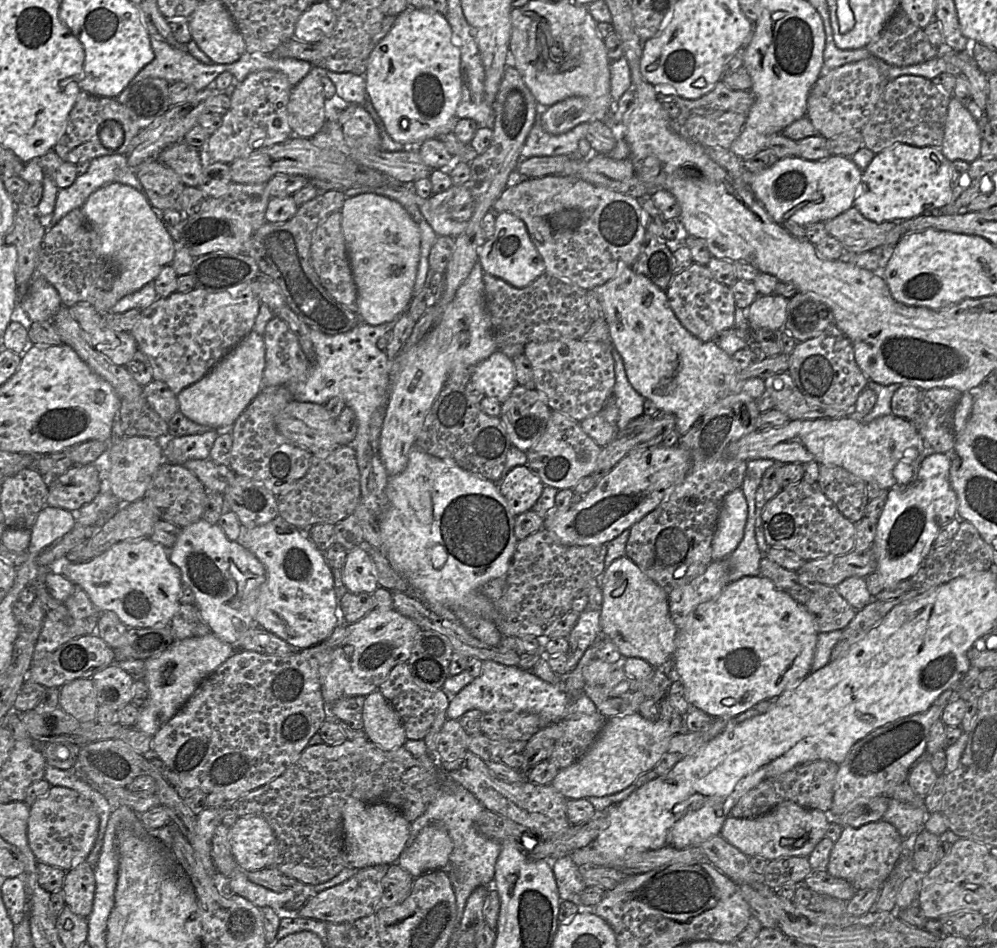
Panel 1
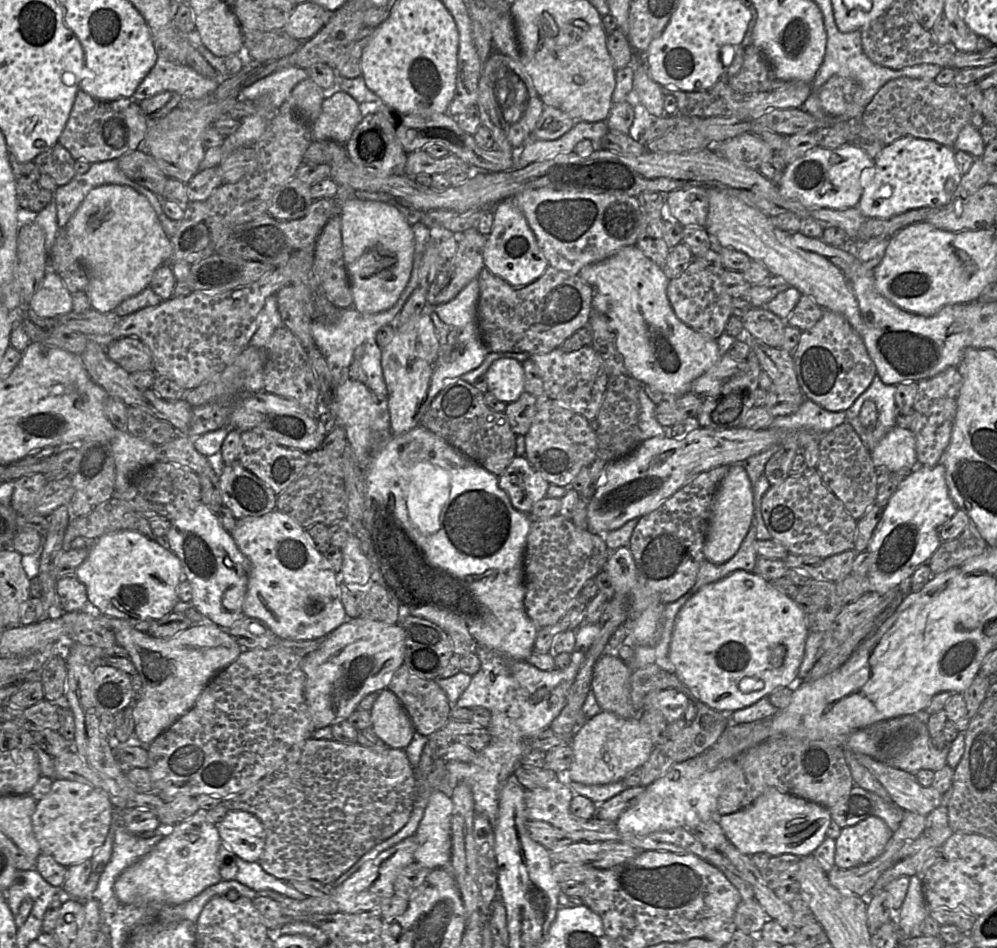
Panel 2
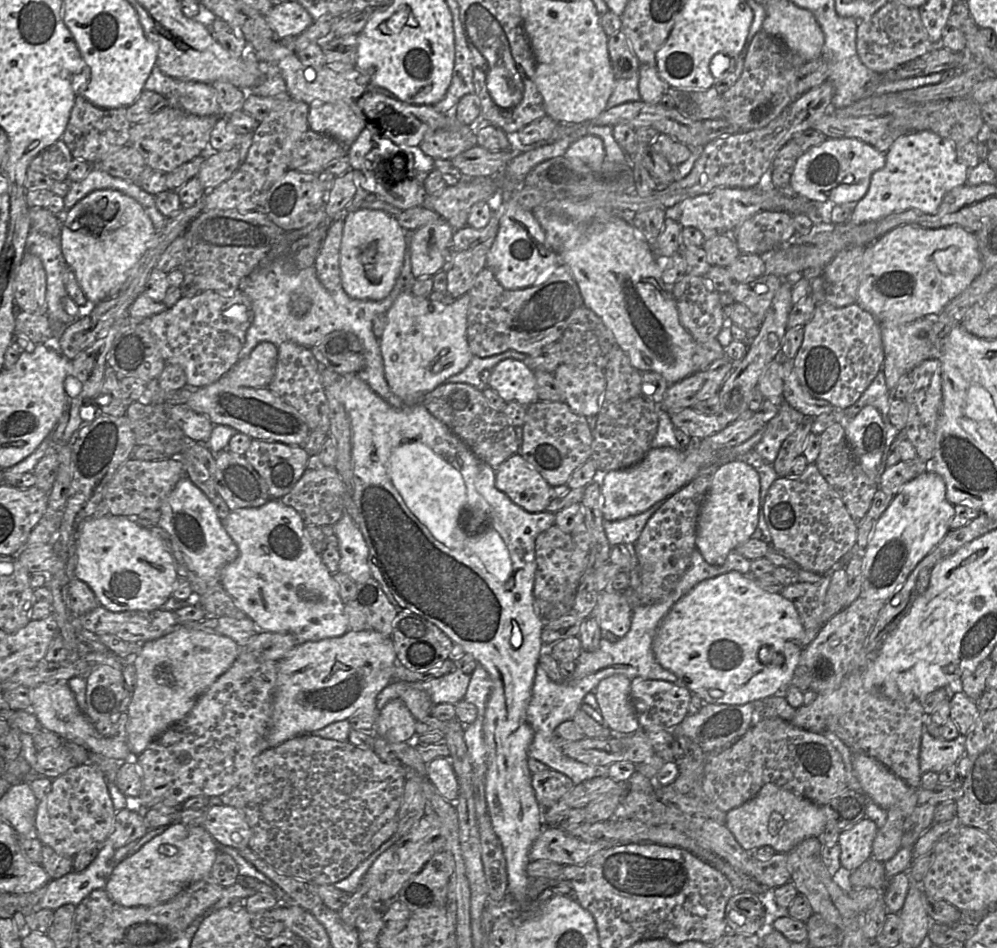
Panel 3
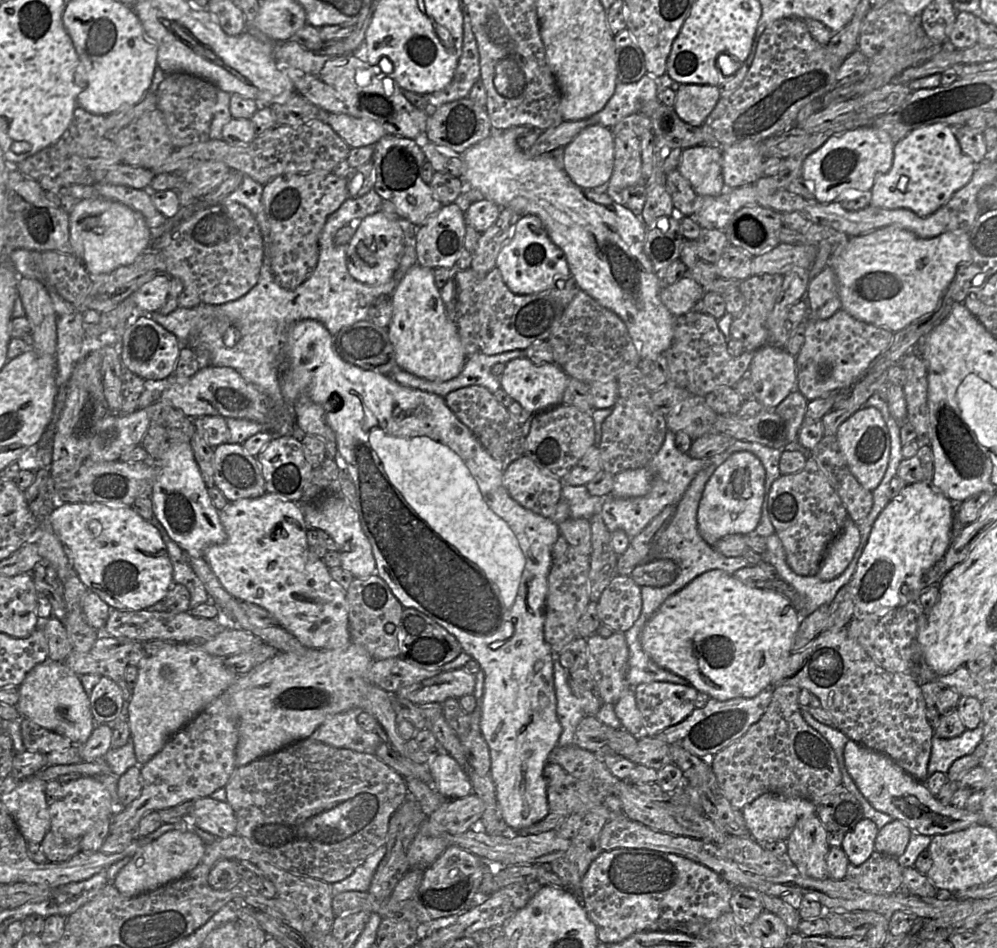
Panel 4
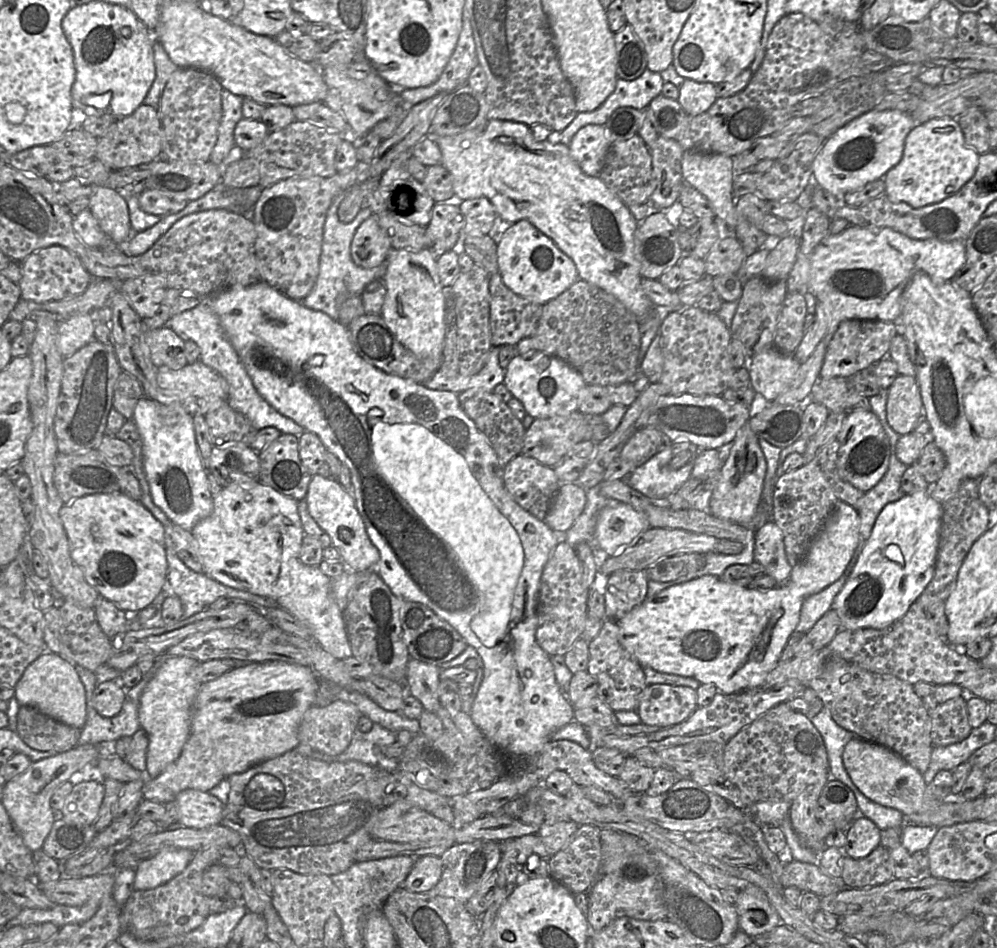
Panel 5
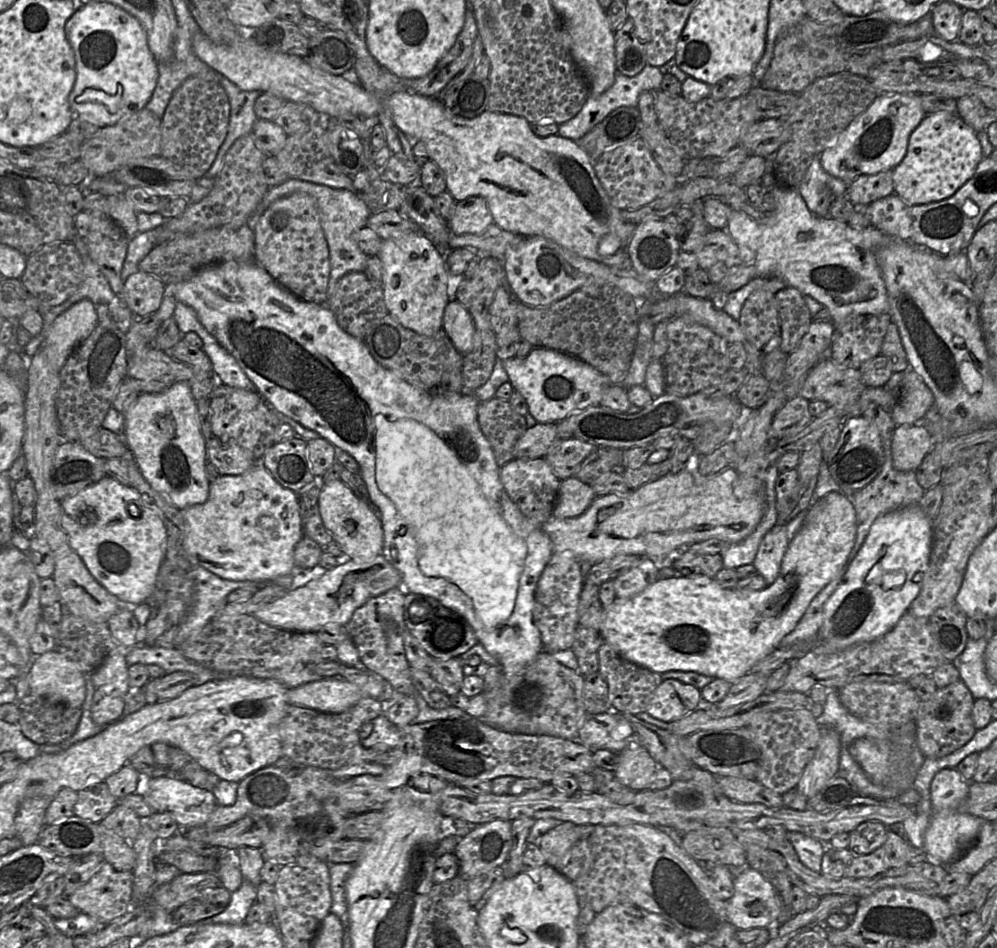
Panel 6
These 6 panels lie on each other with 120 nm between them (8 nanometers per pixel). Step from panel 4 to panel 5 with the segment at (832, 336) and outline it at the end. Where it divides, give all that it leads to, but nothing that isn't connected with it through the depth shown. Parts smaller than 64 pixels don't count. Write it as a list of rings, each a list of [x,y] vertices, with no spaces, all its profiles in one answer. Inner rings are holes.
[[[849,319],[842,321],[830,341],[819,379],[848,377],[874,366],[887,357],[891,342],[897,334],[895,322],[881,320]]]

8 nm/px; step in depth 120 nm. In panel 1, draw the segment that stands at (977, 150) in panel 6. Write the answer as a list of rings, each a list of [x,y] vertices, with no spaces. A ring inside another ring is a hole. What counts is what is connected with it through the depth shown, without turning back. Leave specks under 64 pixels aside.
[[[896,143],[876,154],[863,171],[864,187],[853,207],[875,223],[899,222],[939,210],[952,199],[951,166],[939,148]]]

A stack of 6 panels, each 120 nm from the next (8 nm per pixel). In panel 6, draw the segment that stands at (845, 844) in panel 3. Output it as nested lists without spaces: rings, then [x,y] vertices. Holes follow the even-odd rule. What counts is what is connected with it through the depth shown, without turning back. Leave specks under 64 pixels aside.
[[[878,821],[860,823],[849,833],[849,847],[856,855],[867,855],[883,847],[887,837],[887,827]]]

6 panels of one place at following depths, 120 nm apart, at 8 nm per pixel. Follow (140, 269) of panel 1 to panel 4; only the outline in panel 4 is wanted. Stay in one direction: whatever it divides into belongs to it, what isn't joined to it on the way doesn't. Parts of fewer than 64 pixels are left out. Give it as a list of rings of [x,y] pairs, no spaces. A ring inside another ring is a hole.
[[[100,196],[79,200],[69,213],[69,234],[74,255],[92,277],[132,264],[151,245],[151,229],[139,211]]]

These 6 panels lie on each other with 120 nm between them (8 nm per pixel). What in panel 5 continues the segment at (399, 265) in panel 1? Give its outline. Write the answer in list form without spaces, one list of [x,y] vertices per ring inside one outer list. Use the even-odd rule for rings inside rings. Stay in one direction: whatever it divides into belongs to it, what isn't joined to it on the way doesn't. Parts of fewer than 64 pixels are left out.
[[[376,215],[361,224],[351,243],[352,260],[364,269],[381,266],[391,250],[391,243],[379,226]]]

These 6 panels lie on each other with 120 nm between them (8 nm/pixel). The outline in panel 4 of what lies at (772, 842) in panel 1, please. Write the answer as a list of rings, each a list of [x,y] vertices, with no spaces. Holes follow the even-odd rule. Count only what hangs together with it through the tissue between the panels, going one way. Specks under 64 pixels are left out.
[[[767,792],[745,805],[741,812],[749,835],[760,843],[786,840],[796,823],[803,817],[816,814],[817,805],[799,797],[787,797]]]

